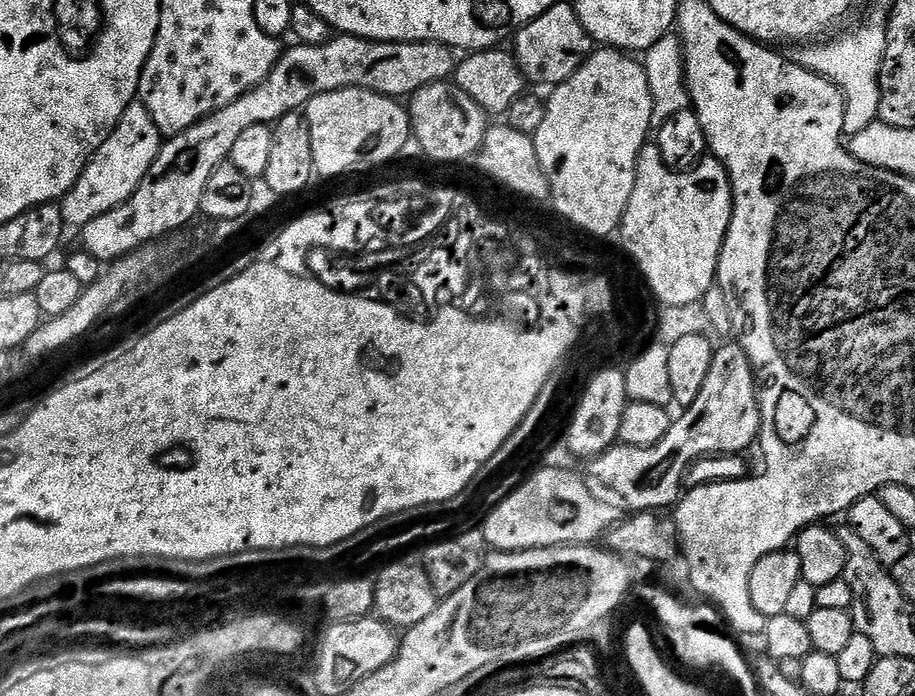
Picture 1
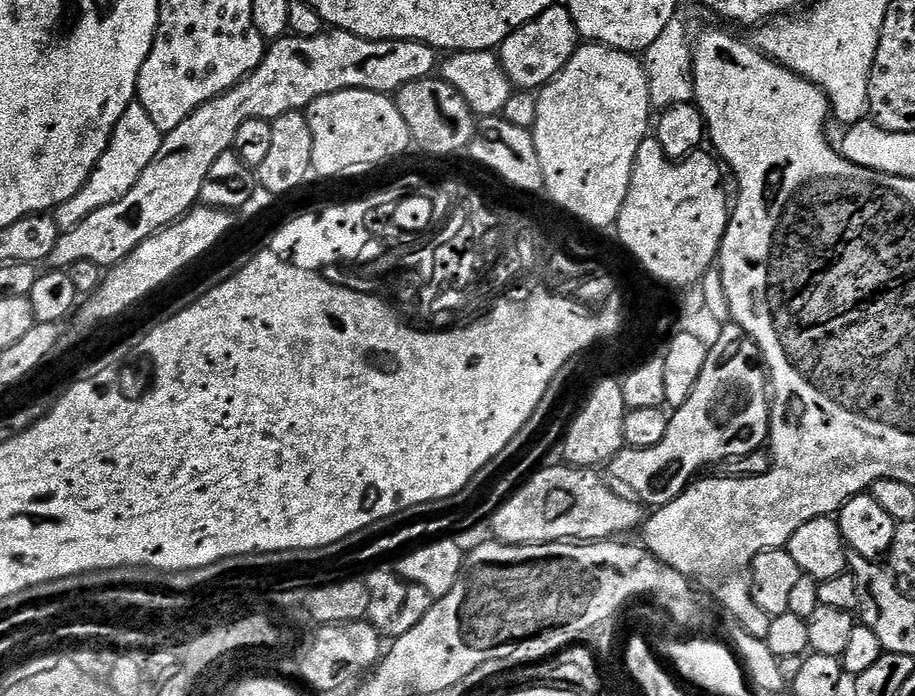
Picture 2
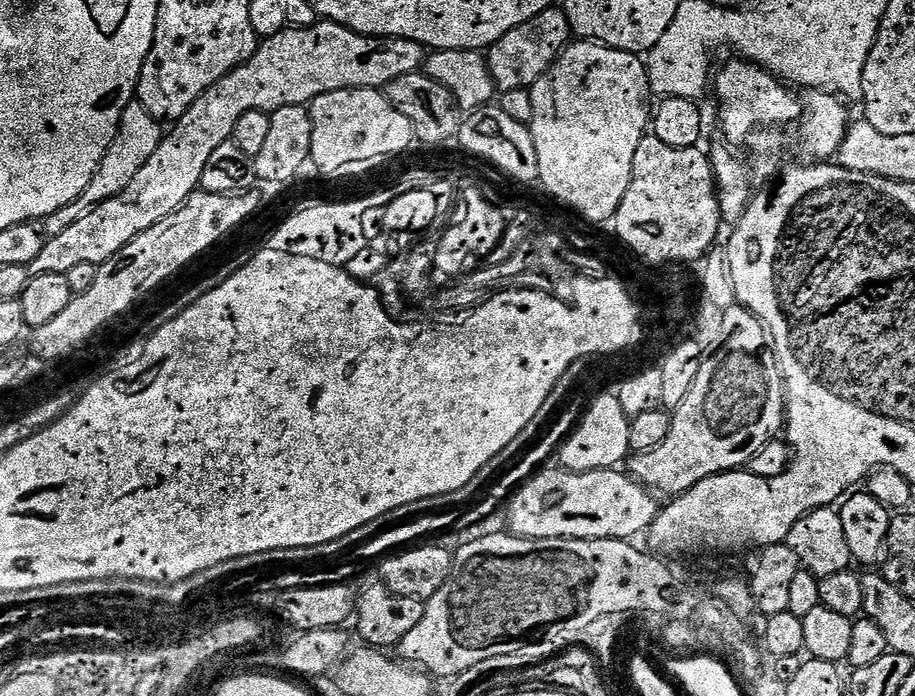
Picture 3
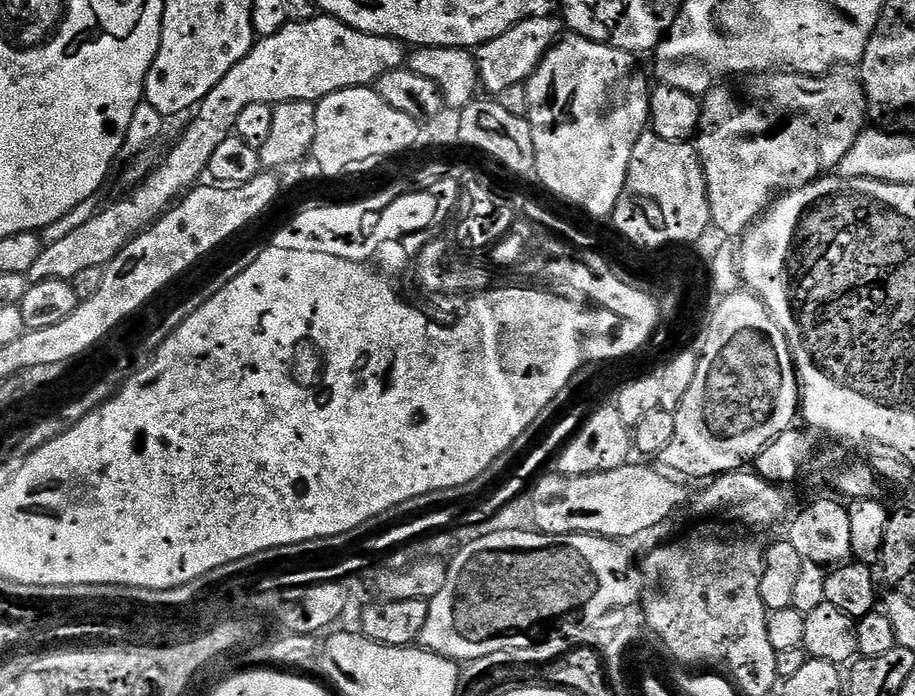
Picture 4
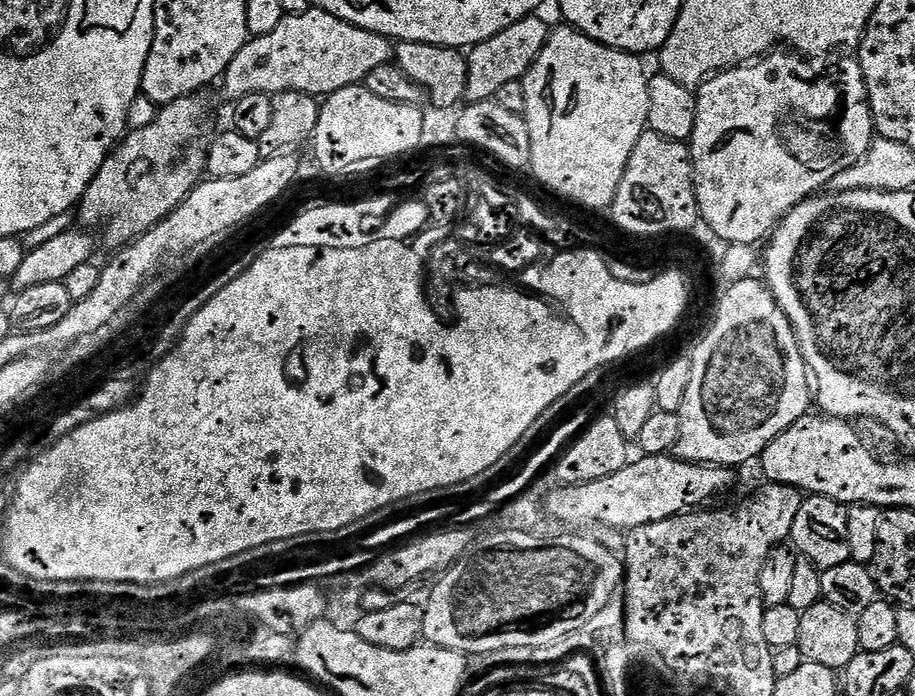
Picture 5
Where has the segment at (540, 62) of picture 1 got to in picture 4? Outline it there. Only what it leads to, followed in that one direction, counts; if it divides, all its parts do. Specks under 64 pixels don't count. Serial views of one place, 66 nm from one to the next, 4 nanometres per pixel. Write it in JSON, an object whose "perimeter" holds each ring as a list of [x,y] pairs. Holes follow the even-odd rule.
{"perimeter":[[[541,14],[526,18],[510,30],[506,30],[506,34],[498,34],[498,38],[475,49],[474,55],[480,75],[480,87],[485,93],[499,98],[502,90],[524,84],[532,77],[534,70],[538,70],[542,58],[562,36],[562,31],[560,32],[560,28],[562,29],[561,17],[548,15]]]}

